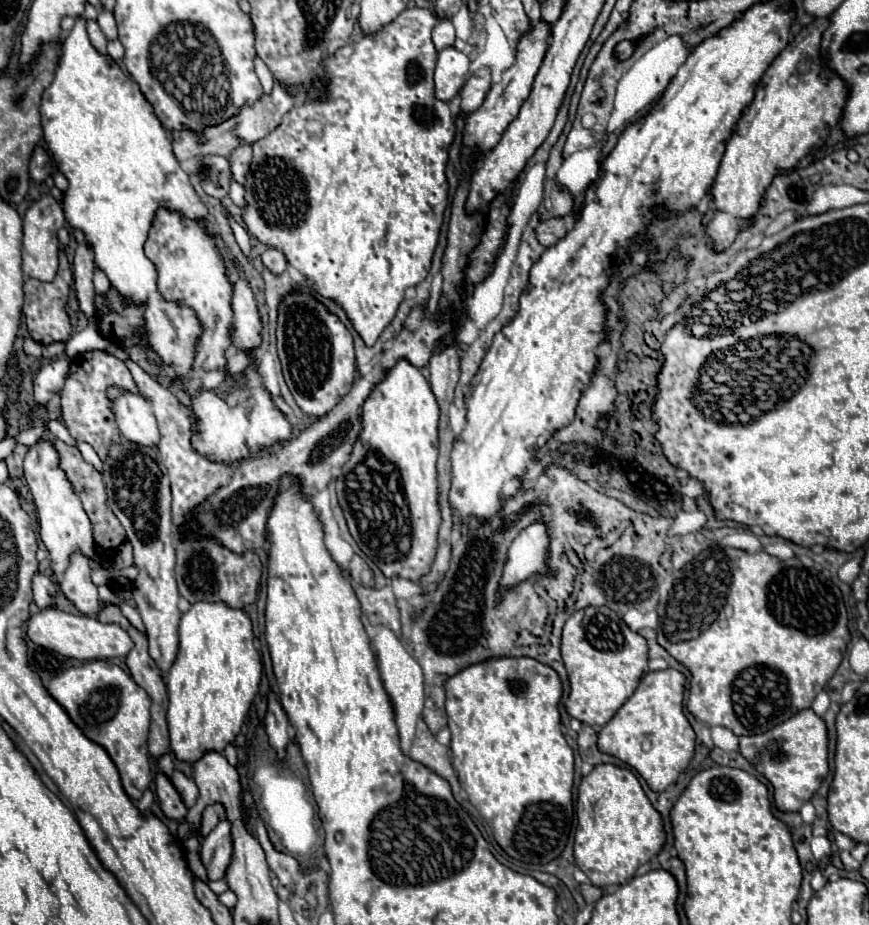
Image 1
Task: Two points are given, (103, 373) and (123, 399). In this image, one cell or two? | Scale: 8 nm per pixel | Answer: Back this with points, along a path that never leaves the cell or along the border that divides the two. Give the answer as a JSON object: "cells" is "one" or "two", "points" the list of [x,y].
{"cells":"two","points":[[121,437],[120,429],[116,424],[115,416],[107,397],[107,389],[111,385],[116,385],[119,386],[119,389],[139,393]]}

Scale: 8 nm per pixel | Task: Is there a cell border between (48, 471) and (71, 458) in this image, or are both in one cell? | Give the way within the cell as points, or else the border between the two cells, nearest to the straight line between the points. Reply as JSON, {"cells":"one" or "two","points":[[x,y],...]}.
{"cells":"two","points":[[50,440],[58,453],[60,470],[66,473],[68,482],[72,485],[73,491],[78,495],[88,518],[91,520],[94,537]]}

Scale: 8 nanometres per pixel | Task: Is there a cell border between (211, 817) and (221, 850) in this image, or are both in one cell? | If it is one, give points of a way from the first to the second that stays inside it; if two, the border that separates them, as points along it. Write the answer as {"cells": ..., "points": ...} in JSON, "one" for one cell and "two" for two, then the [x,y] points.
{"cells":"two","points":[[201,839],[210,834],[210,832],[214,830],[214,828],[220,822],[222,822],[222,820],[225,819]]}

